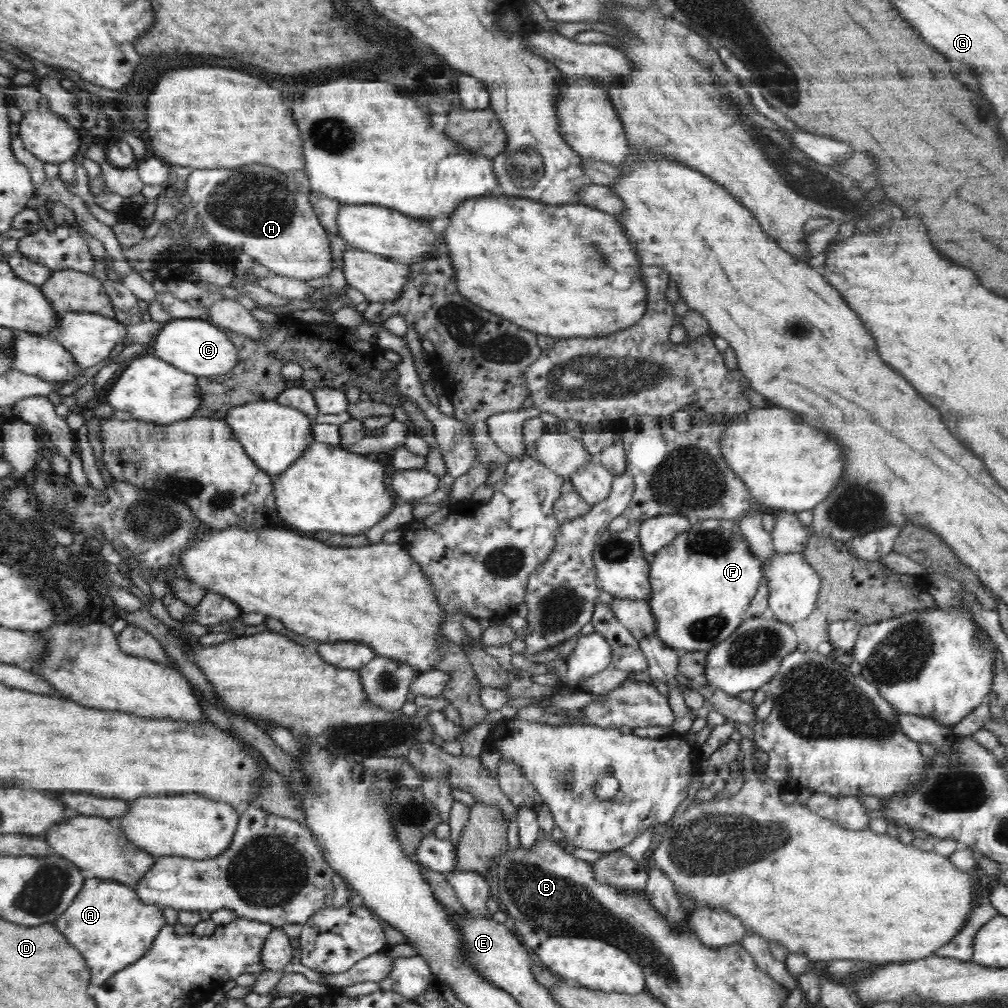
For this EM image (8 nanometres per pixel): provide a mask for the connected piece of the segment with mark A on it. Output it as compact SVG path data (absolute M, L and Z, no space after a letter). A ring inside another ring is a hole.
M87 875L81 891L54 924L84 957L91 974L89 984L96 986L105 984L113 974L142 958L161 928L167 925L162 908L142 902L134 888L91 875Z

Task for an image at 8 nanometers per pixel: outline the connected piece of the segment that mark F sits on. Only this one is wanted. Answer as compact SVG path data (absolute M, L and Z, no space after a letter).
M709 519L692 525L689 530L682 532L671 544L668 544L663 550L660 550L654 558L654 562L651 563L649 578L650 585L654 592L652 598L648 601L650 608L653 611L654 618L657 619L656 636L664 642L666 646L670 648L676 648L681 651L695 651L708 653L710 648L718 646L719 643L724 642L728 636L734 634L734 631L743 622L744 614L749 609L749 605L752 603L754 596L757 594L758 588L762 583L762 566L761 561L753 554L750 549L750 544L746 541L744 535L740 531L740 528L736 526L733 520L723 519Z

